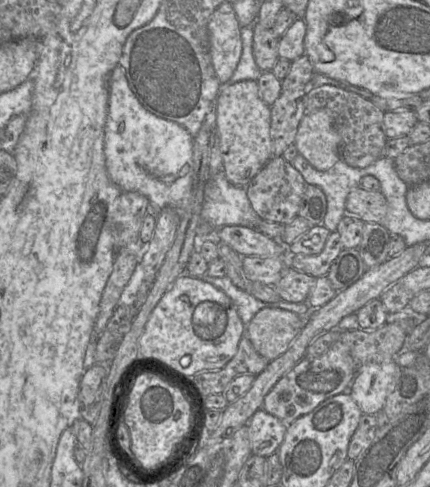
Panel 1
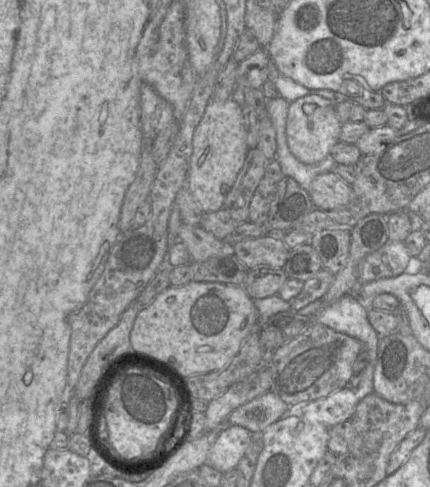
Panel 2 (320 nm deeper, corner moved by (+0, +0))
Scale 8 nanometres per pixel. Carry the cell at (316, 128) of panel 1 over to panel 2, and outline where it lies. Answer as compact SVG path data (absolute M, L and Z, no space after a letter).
M316 94L298 98L290 103L287 116L286 135L290 152L304 164L322 161L339 142L341 124L333 101Z

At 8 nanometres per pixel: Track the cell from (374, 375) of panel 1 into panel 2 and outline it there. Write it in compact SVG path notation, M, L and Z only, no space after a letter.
M346 386L336 392L306 404L291 405L283 417L295 415L317 420L326 427L349 420L355 413L359 400L355 389Z

